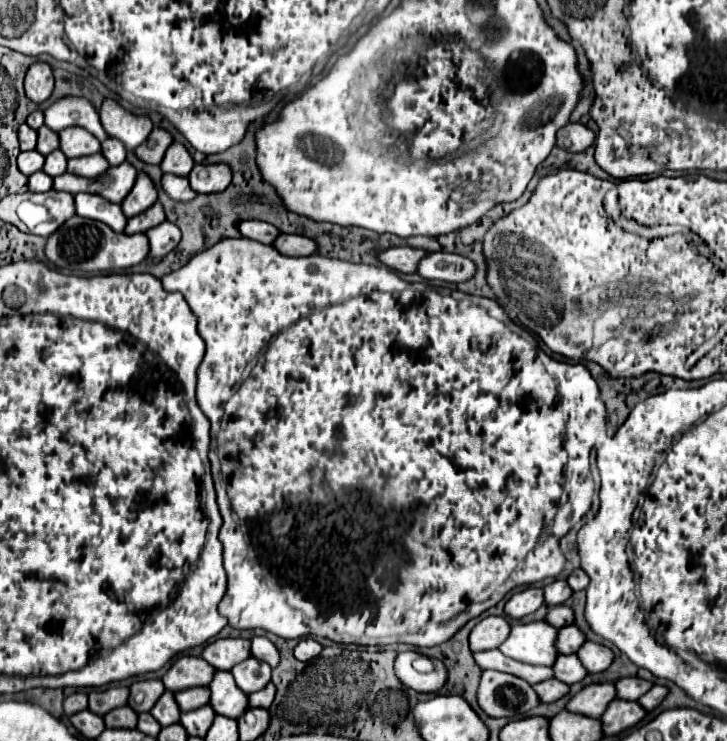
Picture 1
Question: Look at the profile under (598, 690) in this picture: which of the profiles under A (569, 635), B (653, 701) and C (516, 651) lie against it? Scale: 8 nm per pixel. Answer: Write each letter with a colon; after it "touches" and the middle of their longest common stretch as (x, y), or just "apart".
A: apart
B: apart
C: apart

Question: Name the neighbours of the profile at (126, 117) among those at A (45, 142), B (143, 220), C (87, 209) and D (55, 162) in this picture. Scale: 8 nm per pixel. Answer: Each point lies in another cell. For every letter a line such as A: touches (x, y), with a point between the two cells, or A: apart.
A: apart
B: apart
C: apart
D: apart

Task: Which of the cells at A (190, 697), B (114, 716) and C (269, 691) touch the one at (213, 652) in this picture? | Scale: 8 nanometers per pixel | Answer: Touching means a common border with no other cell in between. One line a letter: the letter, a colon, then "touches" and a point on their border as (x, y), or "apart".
A: apart
B: apart
C: apart

